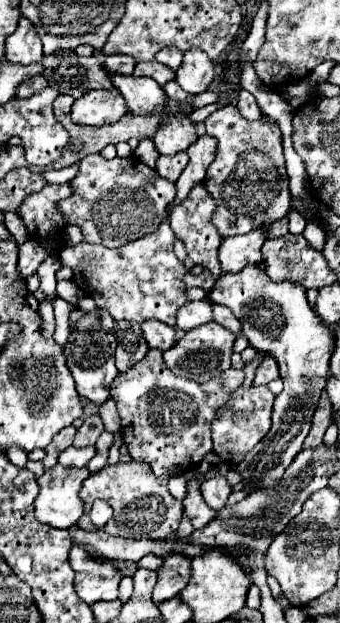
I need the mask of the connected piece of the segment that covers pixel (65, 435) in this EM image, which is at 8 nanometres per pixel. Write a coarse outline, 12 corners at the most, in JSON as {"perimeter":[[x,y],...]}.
{"perimeter":[[76,428],[60,430],[46,446],[46,470],[58,464],[58,454],[72,446]]}

